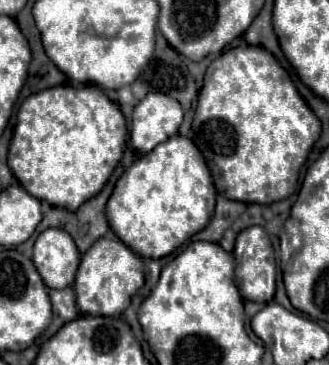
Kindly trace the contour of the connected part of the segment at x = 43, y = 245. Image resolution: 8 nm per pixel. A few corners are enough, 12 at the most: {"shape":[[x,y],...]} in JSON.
{"shape":[[65,230],[35,240],[33,264],[47,288],[67,288],[79,250]]}

